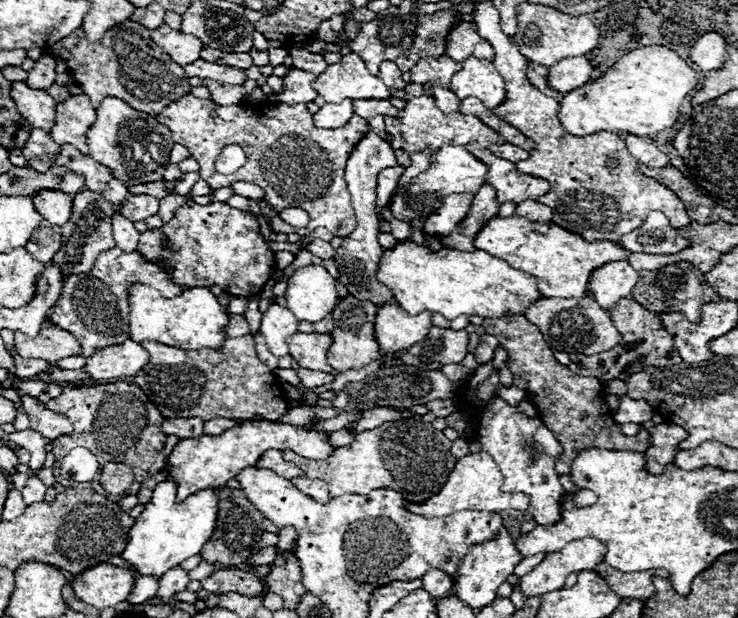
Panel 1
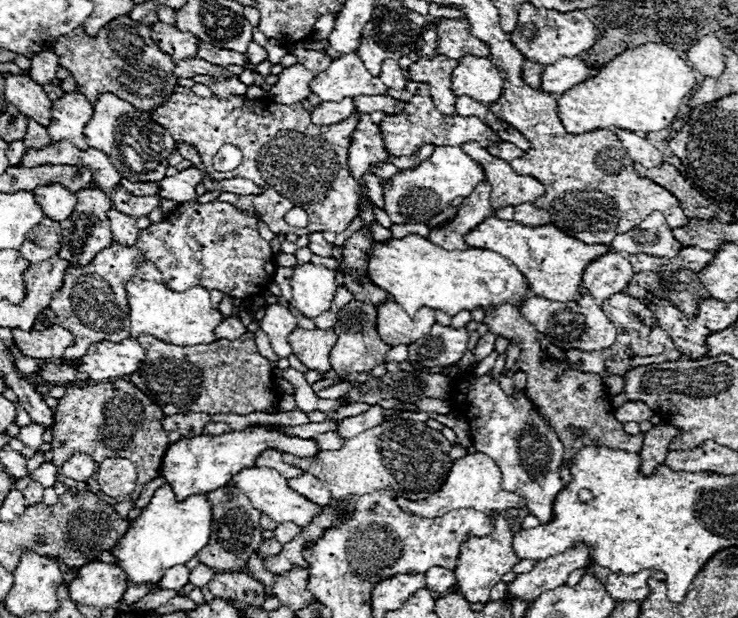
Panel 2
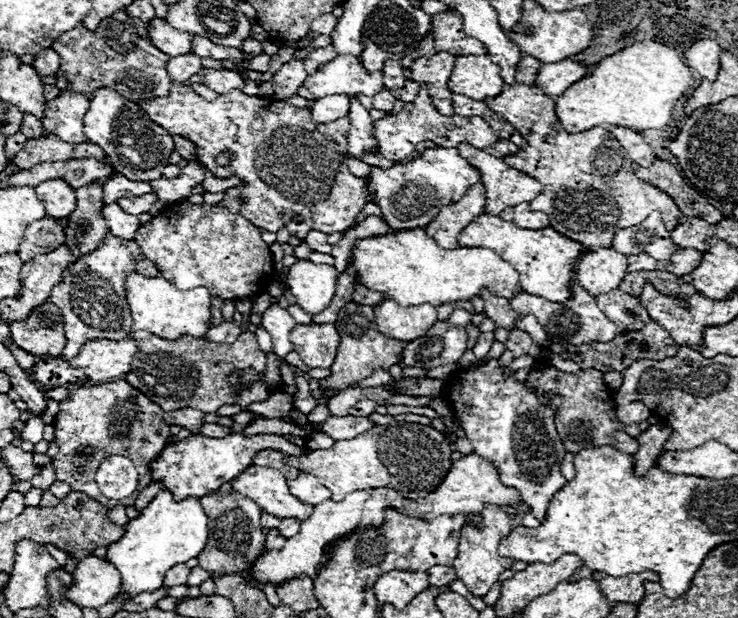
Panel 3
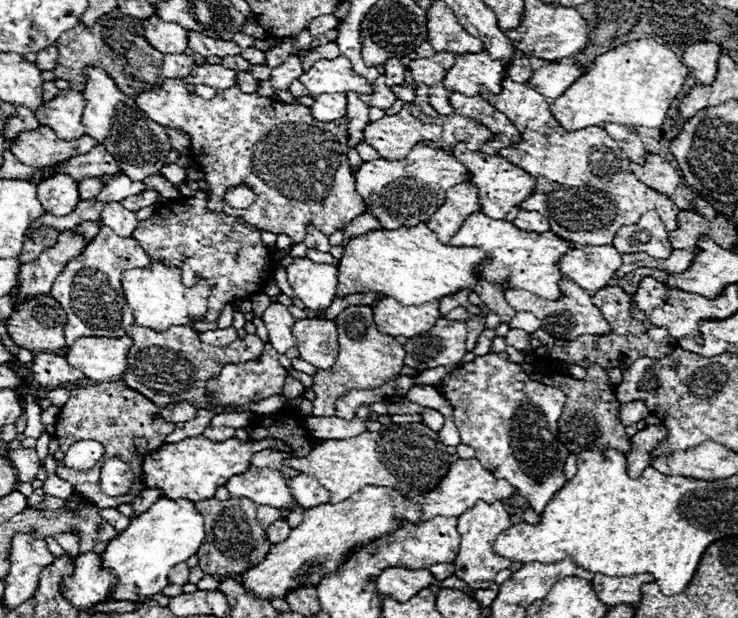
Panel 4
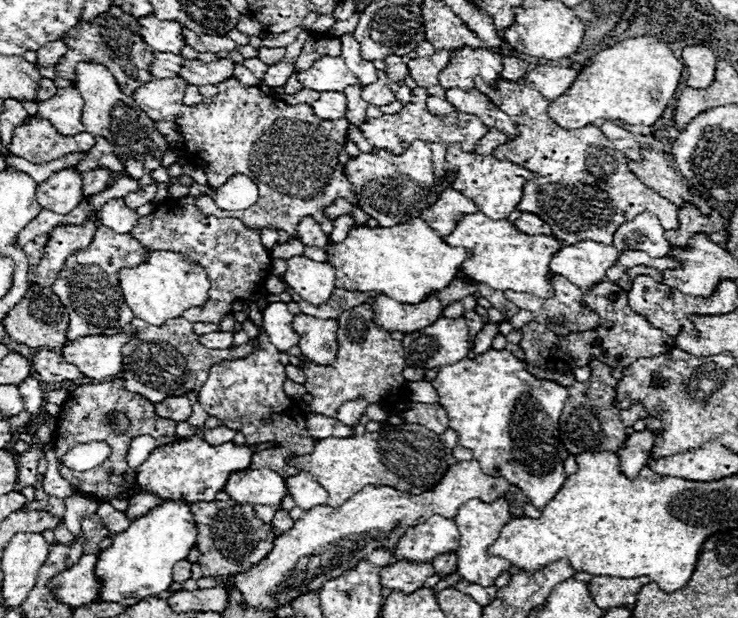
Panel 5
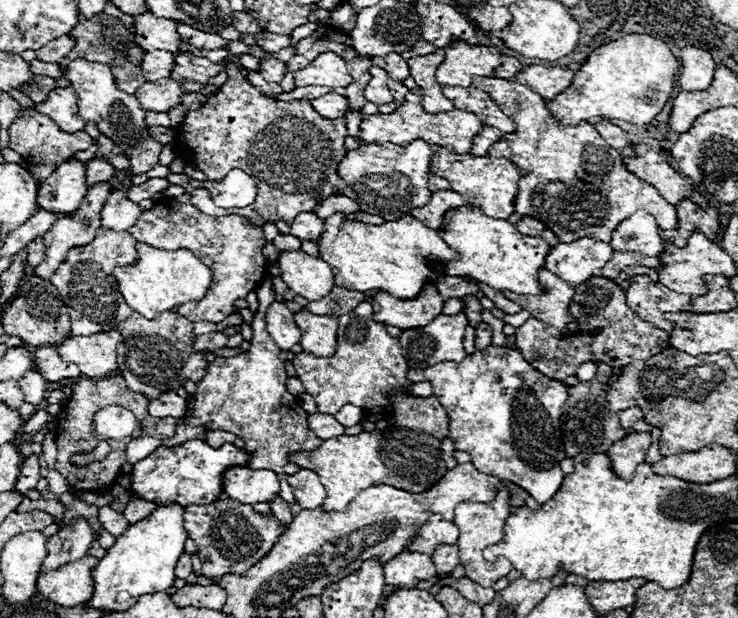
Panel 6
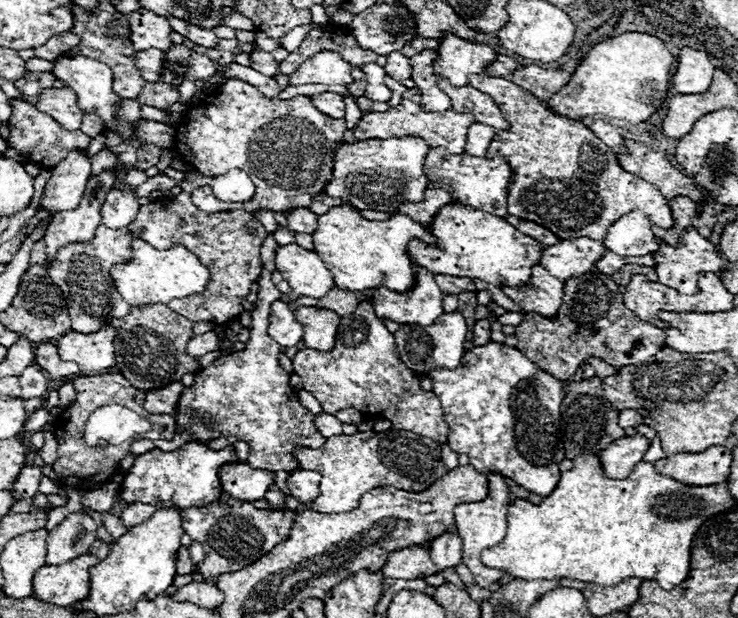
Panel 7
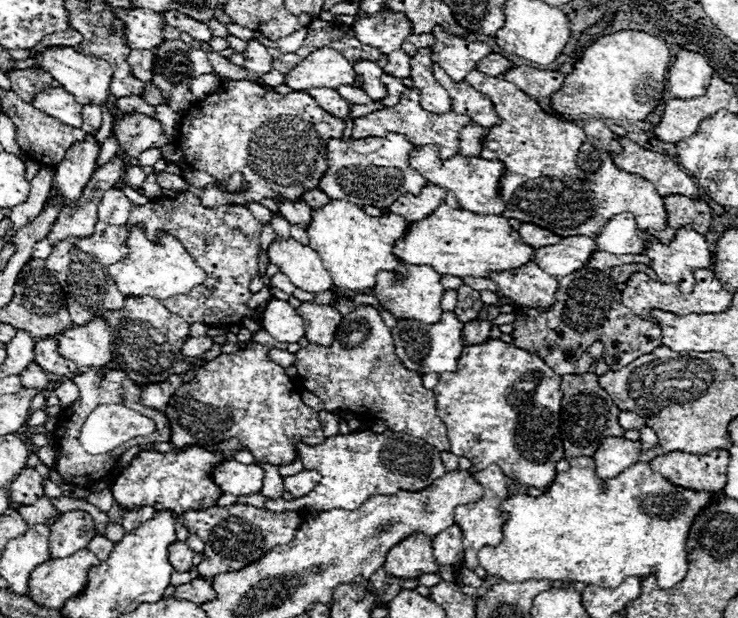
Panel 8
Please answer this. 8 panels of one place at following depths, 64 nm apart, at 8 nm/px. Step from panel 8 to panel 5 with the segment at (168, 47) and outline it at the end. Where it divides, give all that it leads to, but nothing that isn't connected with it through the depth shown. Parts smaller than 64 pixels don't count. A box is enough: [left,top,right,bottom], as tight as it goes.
[180,60,234,86]

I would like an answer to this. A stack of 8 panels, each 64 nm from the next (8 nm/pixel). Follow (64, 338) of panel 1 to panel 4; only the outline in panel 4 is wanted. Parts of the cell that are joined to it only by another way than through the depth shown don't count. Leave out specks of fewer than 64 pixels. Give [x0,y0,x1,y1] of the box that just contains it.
[6,294,66,352]

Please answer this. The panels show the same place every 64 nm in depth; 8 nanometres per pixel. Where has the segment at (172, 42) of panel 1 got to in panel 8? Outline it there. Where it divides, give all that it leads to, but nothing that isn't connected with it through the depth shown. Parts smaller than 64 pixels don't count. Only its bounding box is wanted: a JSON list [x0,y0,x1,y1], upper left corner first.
[114,8,166,50]

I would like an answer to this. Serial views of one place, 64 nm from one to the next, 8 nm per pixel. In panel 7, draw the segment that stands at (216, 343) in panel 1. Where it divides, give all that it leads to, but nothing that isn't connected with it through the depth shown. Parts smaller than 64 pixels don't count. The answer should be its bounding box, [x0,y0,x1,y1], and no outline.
[110,238,210,308]

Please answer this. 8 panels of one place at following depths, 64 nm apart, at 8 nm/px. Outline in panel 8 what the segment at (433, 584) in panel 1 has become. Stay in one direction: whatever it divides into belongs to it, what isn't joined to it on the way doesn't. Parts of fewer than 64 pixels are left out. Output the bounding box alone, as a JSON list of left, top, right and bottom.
[432,524,464,566]

